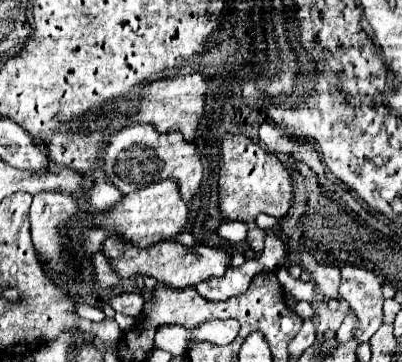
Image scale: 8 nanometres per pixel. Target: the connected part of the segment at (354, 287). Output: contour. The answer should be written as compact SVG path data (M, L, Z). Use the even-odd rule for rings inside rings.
M345 266L341 268L341 284L337 292L357 316L359 324L353 330L353 340L369 342L383 320L383 294L379 278L369 270Z

